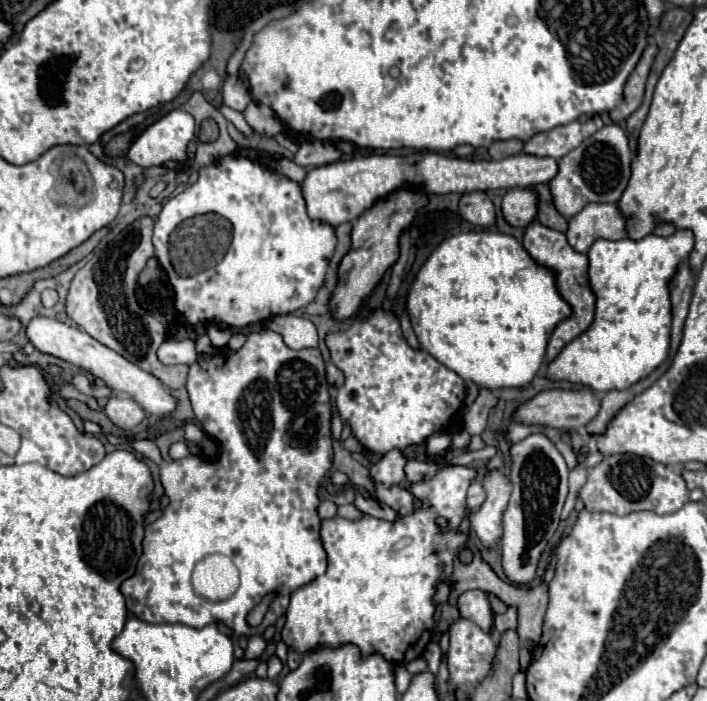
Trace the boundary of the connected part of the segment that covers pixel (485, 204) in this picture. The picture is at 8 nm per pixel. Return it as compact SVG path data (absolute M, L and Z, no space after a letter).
M469 192L459 200L459 214L473 226L495 228L495 206L485 192Z

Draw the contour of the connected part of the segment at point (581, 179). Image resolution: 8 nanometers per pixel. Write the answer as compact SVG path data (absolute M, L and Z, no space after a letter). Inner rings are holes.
M619 124L603 126L581 146L577 146L559 160L559 174L551 180L555 206L565 218L571 218L577 212L581 212L589 202L617 202L623 190L627 188L629 176L631 176L631 160L629 160L627 134Z

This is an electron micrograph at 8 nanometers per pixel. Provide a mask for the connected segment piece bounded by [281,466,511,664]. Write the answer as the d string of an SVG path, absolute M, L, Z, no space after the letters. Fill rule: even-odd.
M445 466L433 478L405 486L417 500L421 500L421 506L413 514L401 516L395 522L371 516L363 516L359 520L345 520L339 516L323 520L319 536L327 552L329 564L323 576L317 576L313 582L291 594L291 602L287 608L287 622L281 630L283 642L297 652L307 650L307 646L315 646L315 642L327 642L327 646L339 646L339 642L355 642L363 650L363 654L379 650L389 662L397 664L399 662L407 664L413 658L421 656L435 628L433 620L435 586L451 578L453 556L457 548L463 546L467 540L471 540L473 534L479 542L483 542L483 546L493 548L503 534L501 520L509 504L511 480L501 470L485 468L483 476L485 502L479 506L477 512L467 512L467 490L475 482L477 472L479 472L477 468L467 466ZM437 518L447 520L447 530L441 530ZM465 518L469 518L469 530L459 532L459 524Z

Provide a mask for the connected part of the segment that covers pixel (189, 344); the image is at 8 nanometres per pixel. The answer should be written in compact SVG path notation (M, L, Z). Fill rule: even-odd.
M165 340L159 348L159 360L163 364L193 364L197 358L195 340Z

